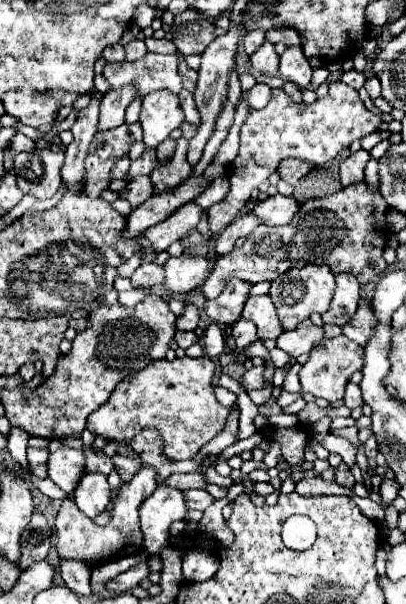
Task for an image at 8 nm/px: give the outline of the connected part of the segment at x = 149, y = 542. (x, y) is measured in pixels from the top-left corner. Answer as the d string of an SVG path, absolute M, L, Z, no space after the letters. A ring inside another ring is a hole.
M158 486L152 496L140 504L140 530L144 532L144 550L160 554L170 540L170 524L184 520L186 504L184 494L176 488Z

